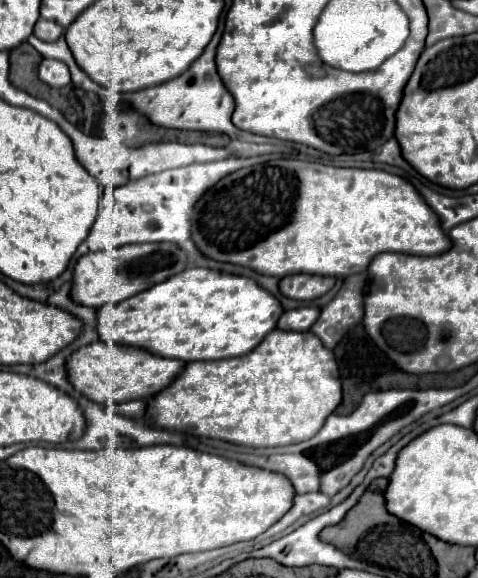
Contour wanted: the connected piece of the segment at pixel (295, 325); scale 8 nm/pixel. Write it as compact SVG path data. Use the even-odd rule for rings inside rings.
M302 306L296 310L288 310L280 316L276 328L280 330L290 330L290 332L306 332L310 330L310 326L316 322L316 318L320 316L318 308L310 308L310 306Z

